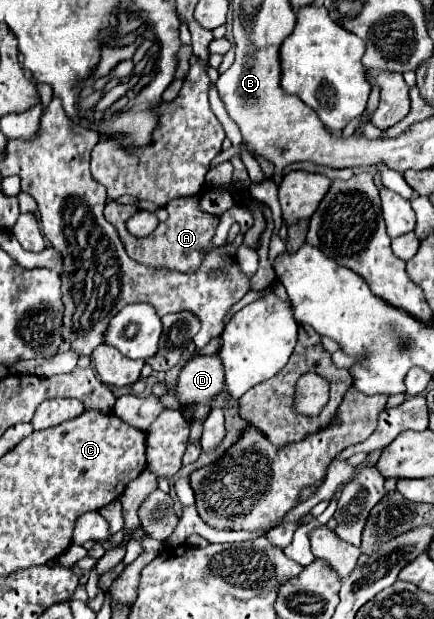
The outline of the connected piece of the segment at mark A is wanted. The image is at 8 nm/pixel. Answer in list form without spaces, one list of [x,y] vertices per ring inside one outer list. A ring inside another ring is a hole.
[[[191,196],[191,198],[179,198],[175,202],[169,202],[167,206],[169,212],[169,220],[161,222],[155,230],[155,234],[147,236],[147,238],[135,238],[131,234],[125,232],[125,222],[127,218],[135,212],[135,206],[125,206],[125,204],[117,204],[117,202],[109,202],[105,206],[105,218],[107,222],[111,222],[117,230],[117,234],[121,236],[127,254],[137,260],[139,264],[147,264],[147,266],[165,266],[165,268],[173,268],[179,272],[191,272],[197,270],[201,264],[201,258],[211,252],[211,238],[215,234],[215,228],[219,224],[217,216],[205,214],[199,210],[199,196]]]

